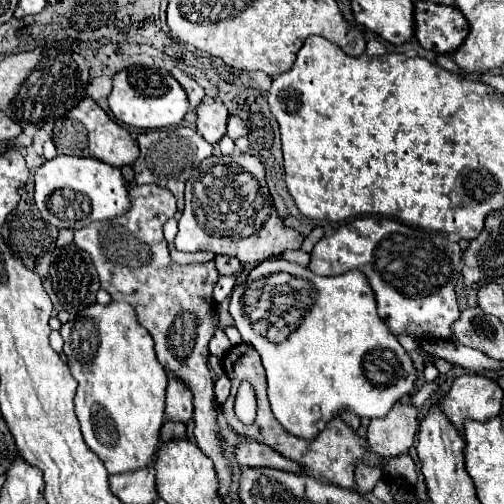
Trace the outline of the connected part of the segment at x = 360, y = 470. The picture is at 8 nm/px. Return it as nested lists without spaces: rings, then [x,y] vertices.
[[[357,462],[357,468],[355,468],[355,482],[357,484],[357,490],[359,494],[365,494],[365,492],[371,492],[375,482],[383,478],[383,472],[377,468],[377,466],[371,466],[369,462]]]

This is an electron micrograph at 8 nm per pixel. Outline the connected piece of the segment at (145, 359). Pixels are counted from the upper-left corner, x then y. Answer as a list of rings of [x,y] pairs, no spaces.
[[[127,302],[93,304],[77,314],[77,318],[61,326],[65,340],[63,352],[69,358],[73,378],[79,382],[75,394],[75,412],[81,422],[85,444],[103,460],[109,474],[121,474],[125,470],[145,468],[155,460],[159,448],[159,430],[165,420],[165,388],[167,374],[155,358],[153,338],[139,324],[135,308]]]

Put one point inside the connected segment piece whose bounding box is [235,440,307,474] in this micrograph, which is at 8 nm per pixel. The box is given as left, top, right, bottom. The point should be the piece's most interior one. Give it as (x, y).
(252, 454)

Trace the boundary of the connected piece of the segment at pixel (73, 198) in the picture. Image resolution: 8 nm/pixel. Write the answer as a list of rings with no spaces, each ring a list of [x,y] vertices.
[[[55,156],[37,170],[35,204],[47,222],[69,230],[79,230],[97,220],[123,216],[131,208],[129,186],[117,166],[109,166],[97,158],[77,156]]]

